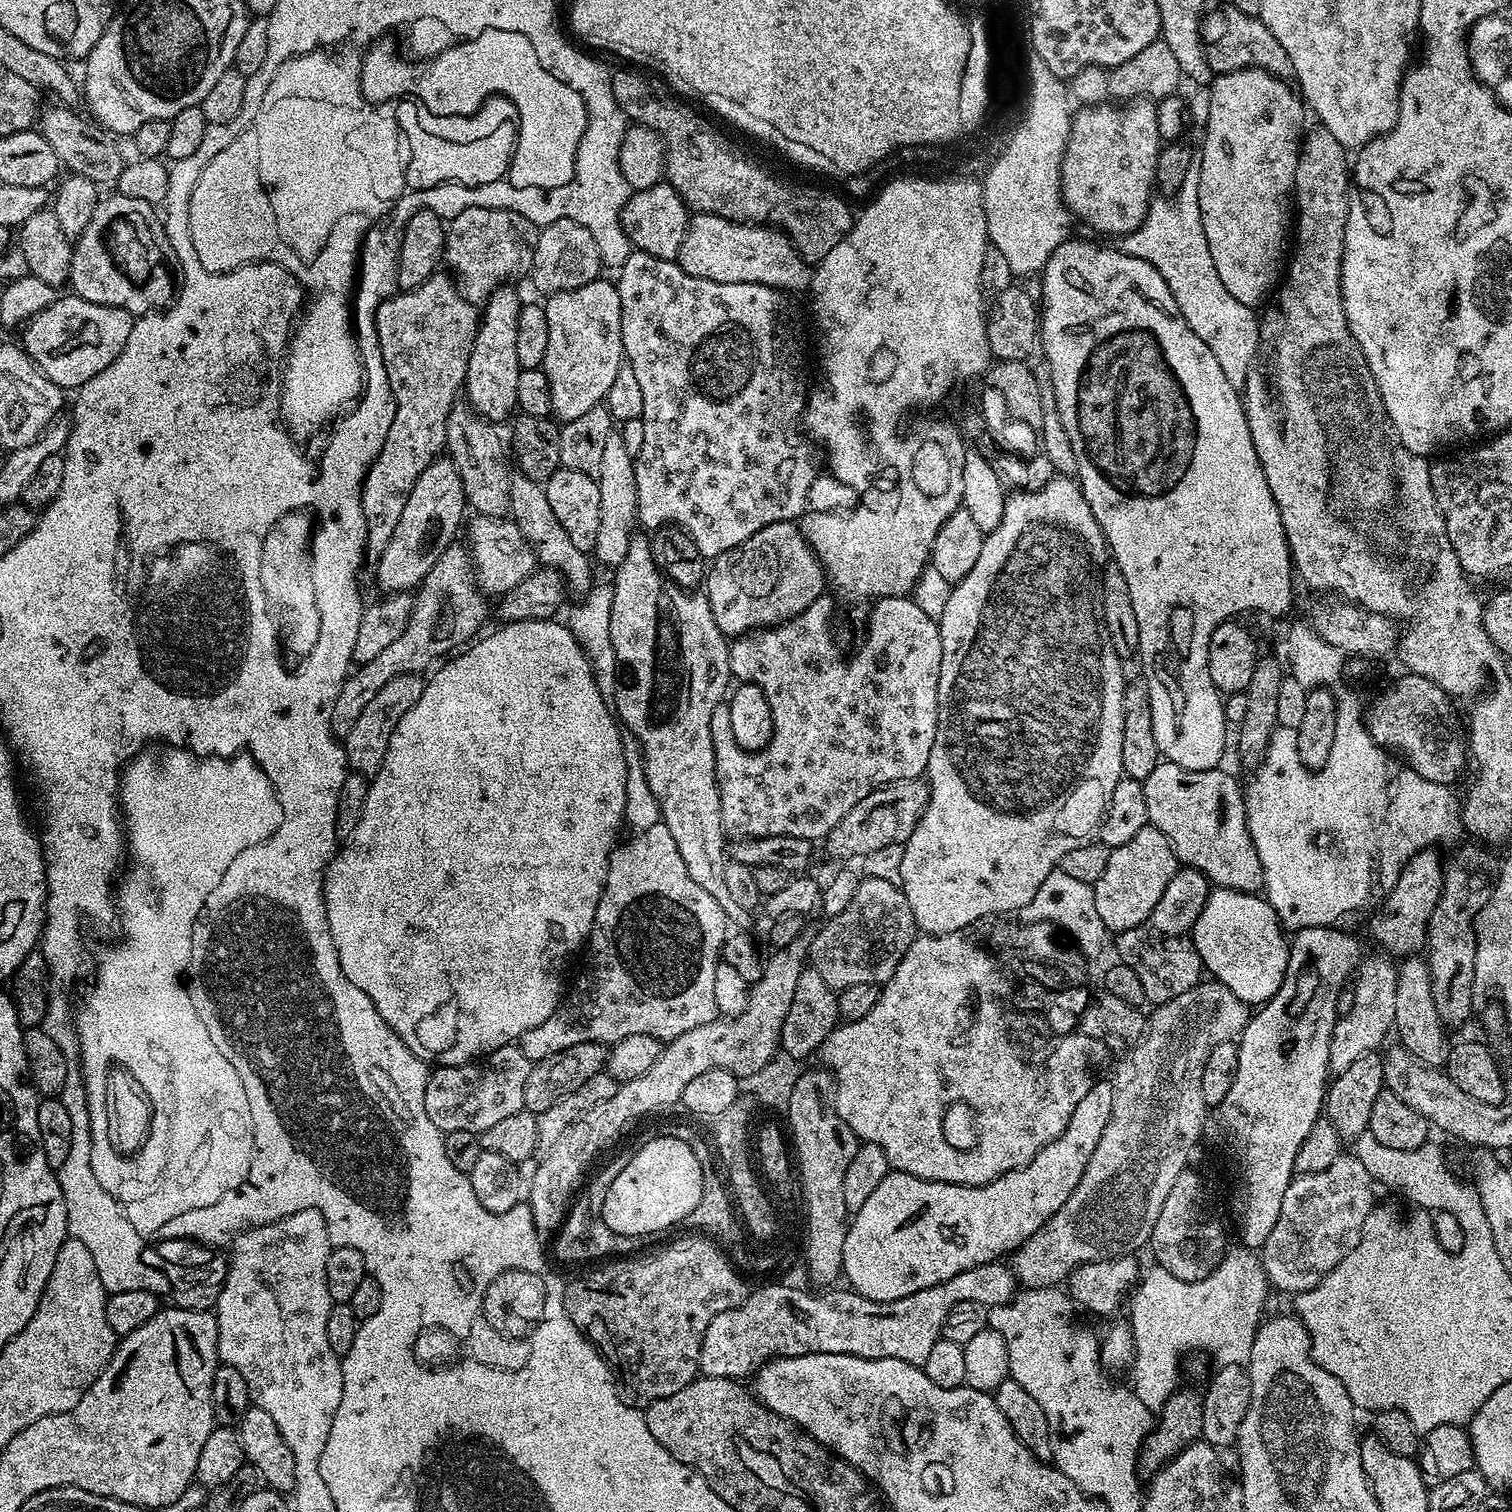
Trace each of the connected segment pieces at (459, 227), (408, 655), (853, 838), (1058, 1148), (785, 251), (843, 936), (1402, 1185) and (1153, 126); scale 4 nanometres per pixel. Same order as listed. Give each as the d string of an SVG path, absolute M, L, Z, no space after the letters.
M470 207L449 221L445 233L445 263L455 275L465 298L480 306L494 289L531 271L539 227L522 214L505 208Z
M453 542L449 548L442 550L438 562L430 566L430 574L426 574L426 578L420 581L419 588L415 589L412 613L410 622L406 622L406 630L402 630L402 635L393 644L386 646L386 650L382 650L378 658L359 665L342 682L342 690L338 690L338 699L334 701L332 711L332 731L337 737L343 738L350 734L354 722L358 722L358 714L366 710L366 705L374 699L374 694L378 694L378 690L382 690L382 686L386 686L390 678L411 672L423 673L423 668L431 669L437 661L447 657L455 644L467 645L481 631L479 628L488 616L487 603L489 601L484 593L476 587L472 557L468 555L467 547L463 543Z
M900 780L896 784L883 784L878 790L866 794L834 830L825 836L822 847L833 856L836 862L852 862L852 859L861 858L879 850L890 843L905 844L918 822L922 818L925 806L928 805L928 781Z
M1096 1083L1078 1102L1066 1130L1054 1142L1038 1150L1026 1166L1010 1170L989 1184L947 1184L889 1171L848 1226L843 1275L852 1283L851 1291L874 1302L894 1302L918 1294L926 1286L938 1286L962 1270L999 1261L1015 1252L1078 1186L1102 1130L1106 1130L1110 1106L1114 1106L1111 1083Z
M698 212L691 217L688 233L686 238L682 238L675 261L682 266L682 270L686 270L686 274L694 274L694 278L706 278L710 282L761 284L789 294L807 293L812 286L813 269L798 254L785 232L767 224L739 224L737 220L727 220L709 212Z
M863 877L850 906L823 922L810 940L810 964L833 990L861 982L884 985L918 935L903 888L883 878Z
M1366 1130L1354 1141L1354 1154L1370 1172L1373 1181L1379 1185L1382 1183L1410 1198L1416 1198L1422 1205L1419 1207L1423 1209L1454 1214L1463 1230L1462 1248L1468 1248L1468 1240L1472 1240L1472 1236L1476 1236L1480 1228L1488 1232L1488 1244L1492 1243L1492 1228L1475 1187L1471 1183L1461 1184L1455 1174L1447 1169L1448 1162L1441 1148L1434 1144L1434 1142L1423 1144L1417 1150L1391 1149L1390 1146L1383 1146L1374 1134Z
M1137 98L1131 102L1125 103L1123 106L1117 106L1112 102L1103 104L1089 104L1081 107L1079 111L1073 115L1072 129L1068 135L1064 156L1061 158L1061 180L1060 192L1064 200L1065 206L1075 219L1081 220L1088 228L1093 228L1096 232L1101 232L1104 236L1117 236L1123 238L1129 236L1134 230L1138 230L1138 226L1142 226L1142 222L1148 213L1148 205L1154 199L1154 185L1156 182L1156 167L1158 166L1158 154L1162 147L1160 131L1158 130L1158 122L1156 121L1156 104L1147 98Z

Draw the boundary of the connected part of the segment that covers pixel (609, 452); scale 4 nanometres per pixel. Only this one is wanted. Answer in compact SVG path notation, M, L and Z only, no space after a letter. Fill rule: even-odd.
M618 430L612 431L605 441L601 455L599 470L596 473L601 499L598 537L593 548L593 555L609 568L615 568L626 556L629 542L633 539L633 526L636 526L637 510L637 480L635 459L626 450L622 436ZM597 556L597 558L596 558Z

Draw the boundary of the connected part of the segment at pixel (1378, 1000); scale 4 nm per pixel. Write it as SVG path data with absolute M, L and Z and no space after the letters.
M1372 956L1369 960L1367 957L1358 969L1358 975L1354 980L1354 1007L1348 1014L1337 1019L1334 1034L1330 1038L1329 1073L1335 1074L1346 1070L1362 1054L1377 1051L1381 1047L1379 1044L1387 1038L1388 1032L1390 1036L1393 1031L1396 1023L1394 994L1398 968L1391 959L1380 956Z

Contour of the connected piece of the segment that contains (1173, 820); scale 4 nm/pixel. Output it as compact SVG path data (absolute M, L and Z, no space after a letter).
M1161 762L1154 770L1154 774L1150 774L1150 778L1146 778L1142 783L1144 785L1144 793L1146 794L1146 810L1148 811L1148 822L1153 824L1158 830L1162 830L1162 834L1166 834L1166 838L1170 842L1170 846L1174 850L1177 861L1181 865L1196 868L1203 874L1208 881L1213 885L1222 888L1236 888L1240 892L1259 893L1264 886L1264 871L1262 870L1262 862L1258 862L1258 850L1254 850L1254 842L1248 833L1248 815L1244 809L1246 799L1245 793L1236 785L1236 780L1232 776L1227 776L1226 773L1220 772L1219 767L1211 768L1210 770L1202 770L1195 772L1194 770L1186 770L1177 764L1169 764Z

